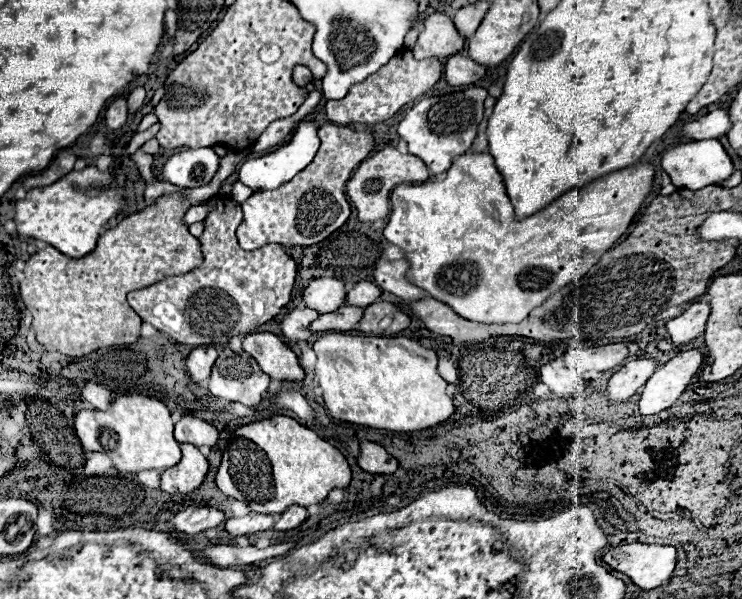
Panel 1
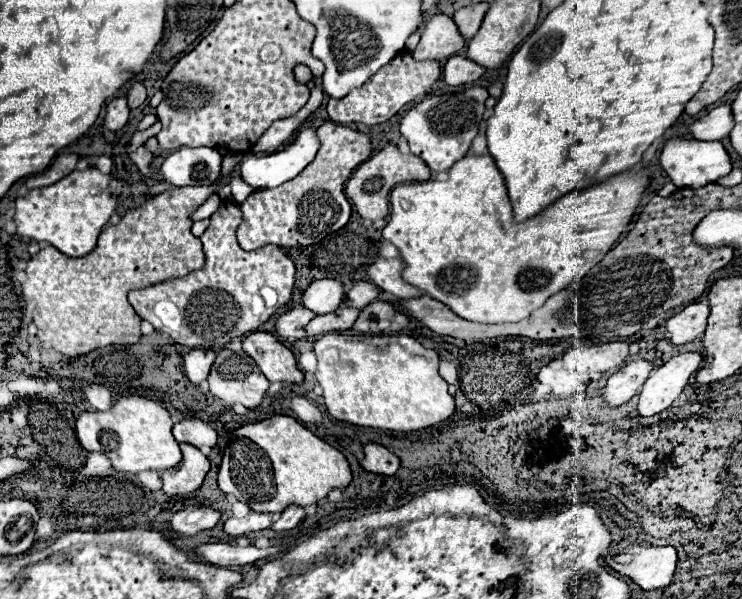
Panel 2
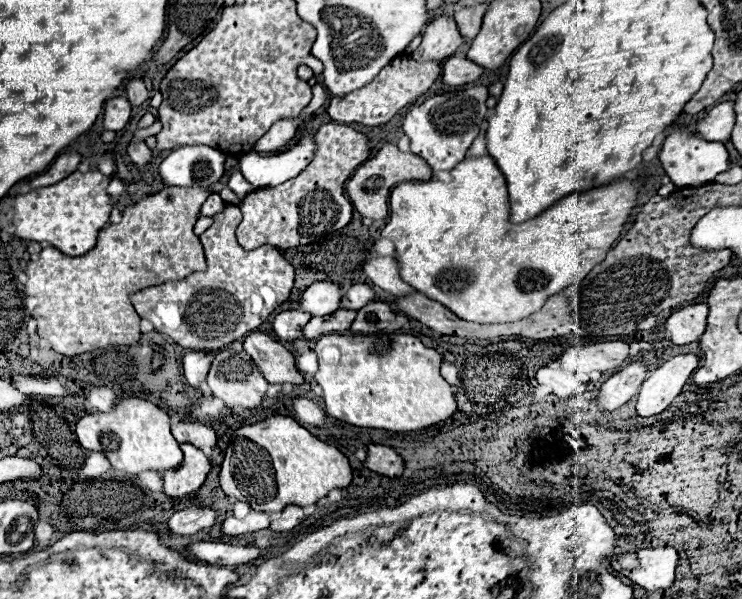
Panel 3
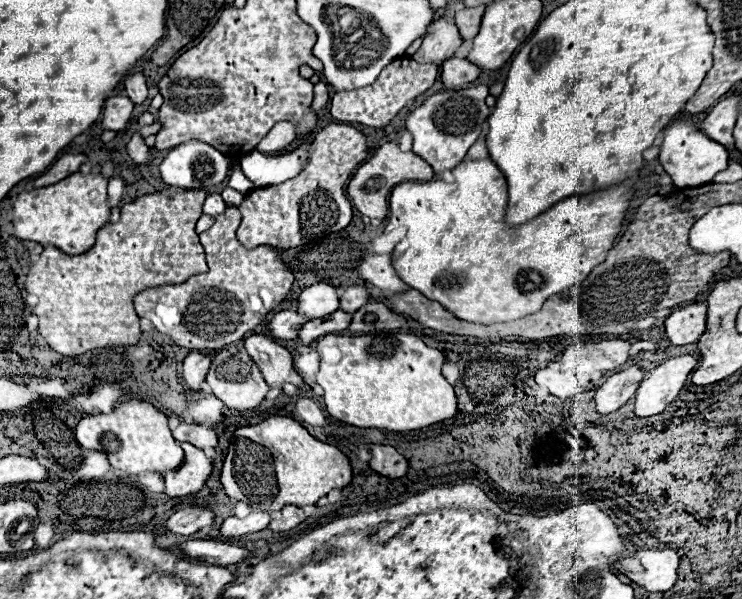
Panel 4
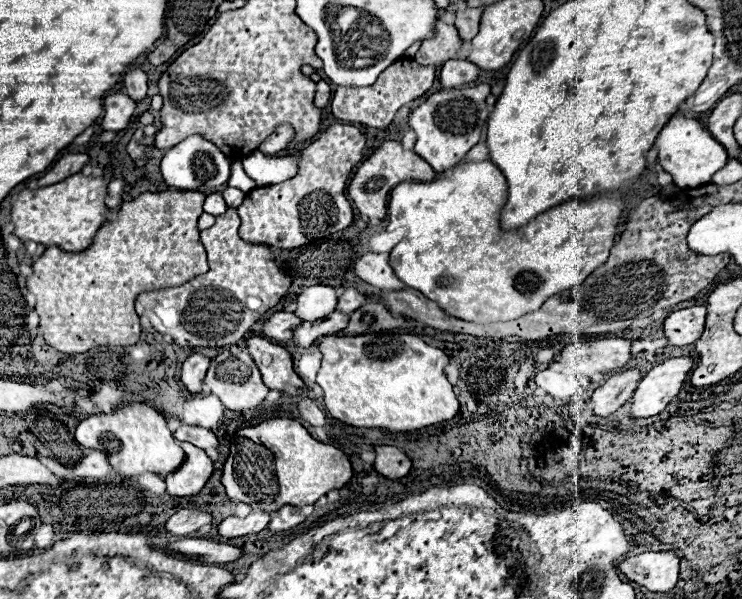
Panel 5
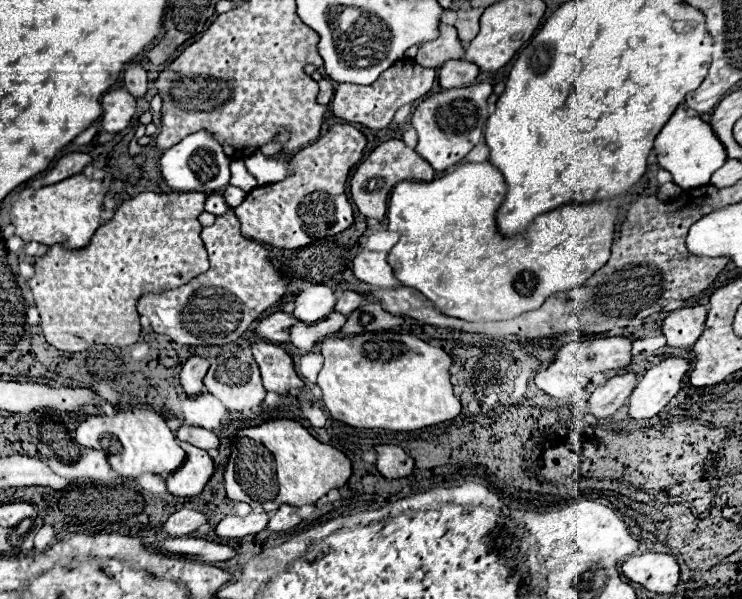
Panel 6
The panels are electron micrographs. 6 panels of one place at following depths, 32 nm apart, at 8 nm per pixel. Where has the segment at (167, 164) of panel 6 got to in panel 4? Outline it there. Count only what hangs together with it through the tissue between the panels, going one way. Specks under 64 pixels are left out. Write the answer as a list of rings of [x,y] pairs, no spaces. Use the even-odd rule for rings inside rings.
[[[188,140],[168,152],[160,164],[160,174],[168,186],[210,190],[226,180],[228,158],[206,142]]]

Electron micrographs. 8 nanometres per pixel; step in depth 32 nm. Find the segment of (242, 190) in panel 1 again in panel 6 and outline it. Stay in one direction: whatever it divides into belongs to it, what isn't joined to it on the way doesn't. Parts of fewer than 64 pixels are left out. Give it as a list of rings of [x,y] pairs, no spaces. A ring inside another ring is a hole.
[[[234,160],[234,162],[230,164],[230,172],[232,172],[232,178],[230,178],[230,184],[232,184],[232,186],[242,188],[244,192],[250,192],[250,190],[254,190],[254,188],[258,186],[256,178],[246,170],[244,160]]]

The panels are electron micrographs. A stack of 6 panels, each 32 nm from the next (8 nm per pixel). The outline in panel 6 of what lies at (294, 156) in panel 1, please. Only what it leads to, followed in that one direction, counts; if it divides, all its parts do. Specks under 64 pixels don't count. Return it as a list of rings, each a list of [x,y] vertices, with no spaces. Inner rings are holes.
[[[260,152],[252,154],[244,162],[246,162],[248,172],[258,180],[258,184],[274,184],[290,174],[290,170],[288,170],[290,160],[264,158],[264,154],[260,154]]]

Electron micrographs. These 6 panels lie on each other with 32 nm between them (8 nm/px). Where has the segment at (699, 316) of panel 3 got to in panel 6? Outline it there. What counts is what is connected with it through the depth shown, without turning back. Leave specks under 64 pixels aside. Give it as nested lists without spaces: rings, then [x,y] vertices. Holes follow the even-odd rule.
[[[682,308],[668,314],[662,320],[662,334],[668,340],[670,348],[690,348],[700,338],[706,322],[706,308]]]

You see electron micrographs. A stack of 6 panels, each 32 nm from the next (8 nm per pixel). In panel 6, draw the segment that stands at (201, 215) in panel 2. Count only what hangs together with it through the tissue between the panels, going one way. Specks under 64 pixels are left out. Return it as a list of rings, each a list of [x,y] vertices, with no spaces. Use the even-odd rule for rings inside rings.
[[[214,194],[207,197],[204,210],[216,216],[220,216],[226,213],[228,205],[222,195]]]

